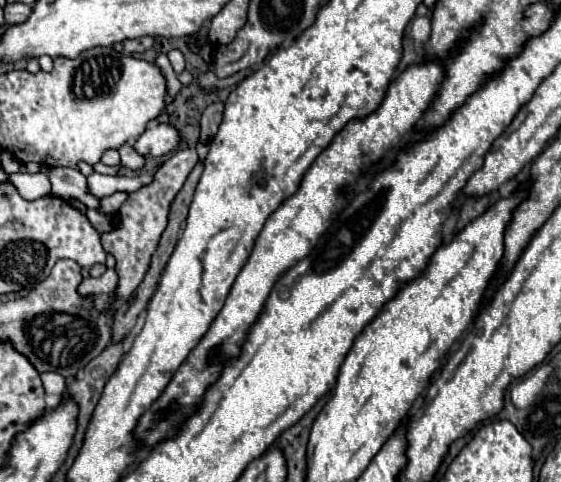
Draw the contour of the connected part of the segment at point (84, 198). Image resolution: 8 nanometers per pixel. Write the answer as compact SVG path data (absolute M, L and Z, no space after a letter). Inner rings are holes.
M54 167L48 173L50 183L52 183L52 195L68 199L68 197L76 197L80 199L88 209L100 209L100 199L94 197L88 187L86 187L86 177L82 173L78 173L76 169L68 169L68 167Z

